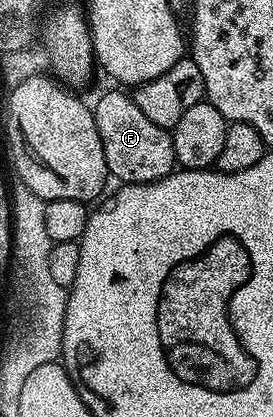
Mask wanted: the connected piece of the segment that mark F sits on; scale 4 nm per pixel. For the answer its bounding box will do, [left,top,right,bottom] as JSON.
[94,88,177,183]

